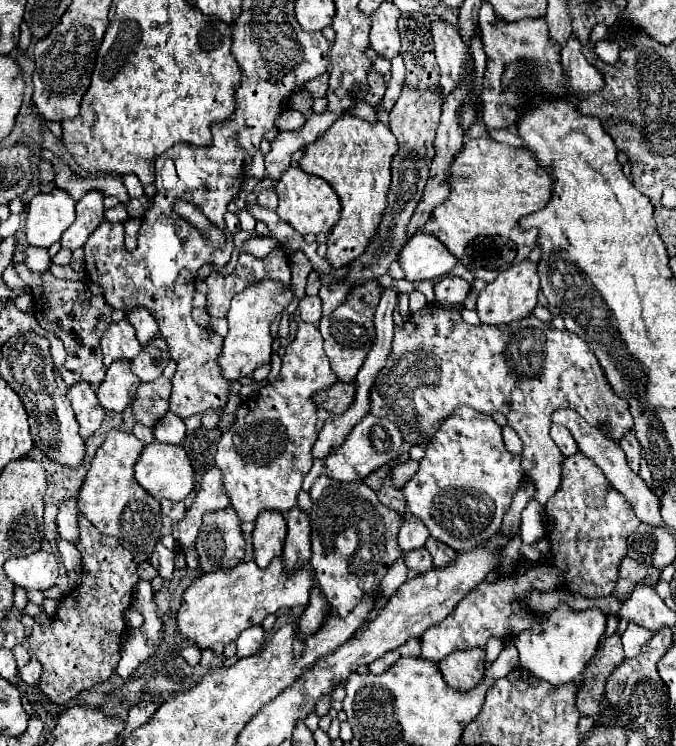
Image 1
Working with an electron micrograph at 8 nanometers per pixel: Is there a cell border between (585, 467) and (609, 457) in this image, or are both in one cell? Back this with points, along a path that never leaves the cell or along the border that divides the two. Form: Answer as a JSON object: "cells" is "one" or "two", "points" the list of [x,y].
{"cells":"two","points":[[579,452],[590,457],[602,469],[606,479],[632,505],[634,513],[641,523]]}

